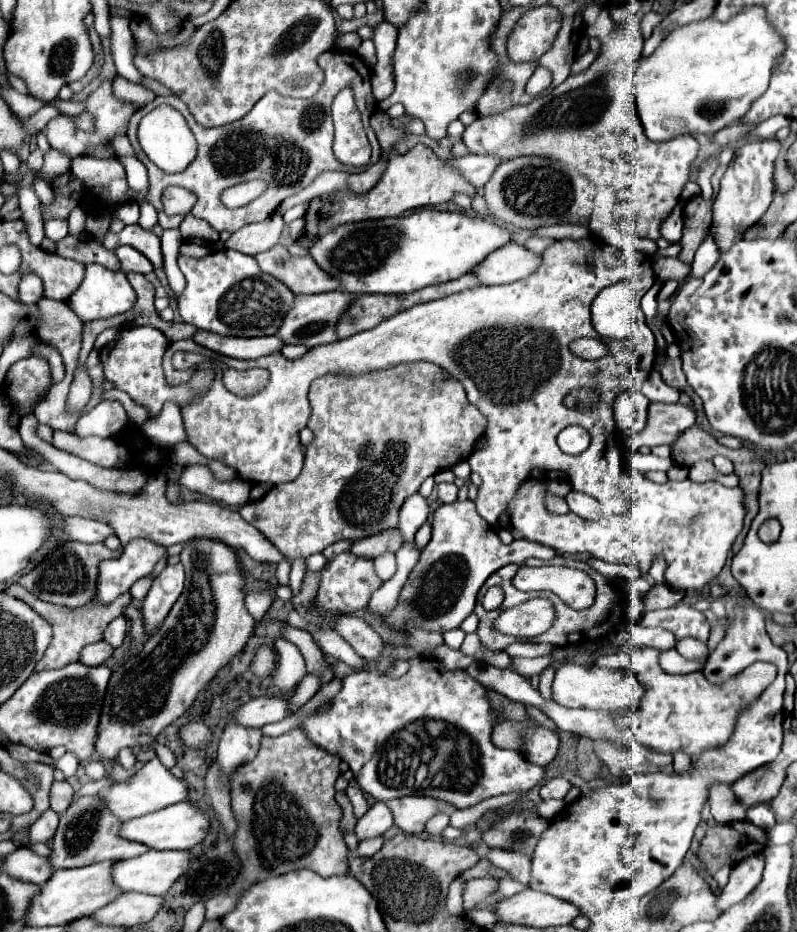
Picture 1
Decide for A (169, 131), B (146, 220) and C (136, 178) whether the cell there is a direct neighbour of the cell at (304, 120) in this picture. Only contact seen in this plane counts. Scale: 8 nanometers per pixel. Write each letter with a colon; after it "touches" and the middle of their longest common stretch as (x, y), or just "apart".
A: touches (189, 129)
B: touches (153, 207)
C: touches (146, 174)

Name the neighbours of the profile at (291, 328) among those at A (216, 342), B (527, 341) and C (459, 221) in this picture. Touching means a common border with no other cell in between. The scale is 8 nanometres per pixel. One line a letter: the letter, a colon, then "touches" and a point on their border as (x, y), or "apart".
A: touches (281, 339)
B: touches (324, 343)
C: touches (347, 292)

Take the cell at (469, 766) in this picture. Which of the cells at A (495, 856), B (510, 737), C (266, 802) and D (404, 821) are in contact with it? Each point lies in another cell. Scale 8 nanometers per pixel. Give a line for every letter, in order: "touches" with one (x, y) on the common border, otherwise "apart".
A: apart
B: touches (496, 744)
C: touches (319, 746)
D: touches (424, 796)

